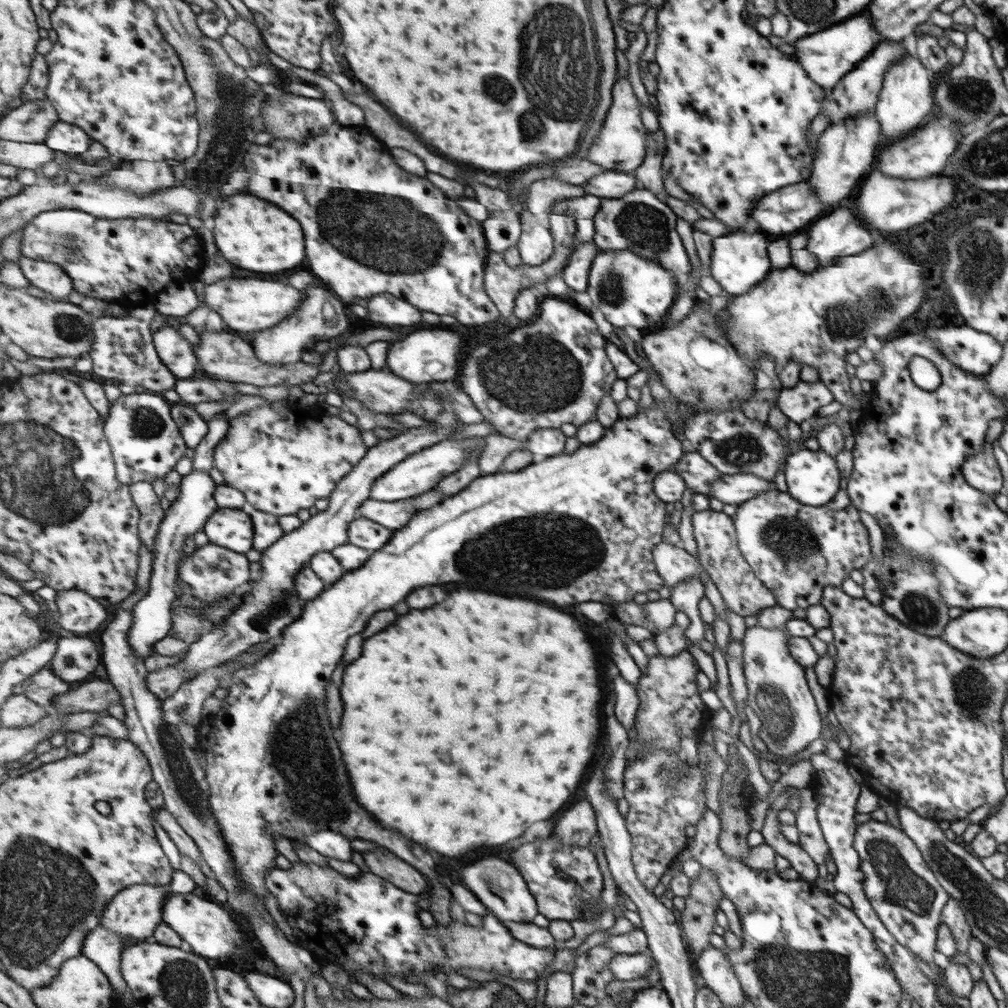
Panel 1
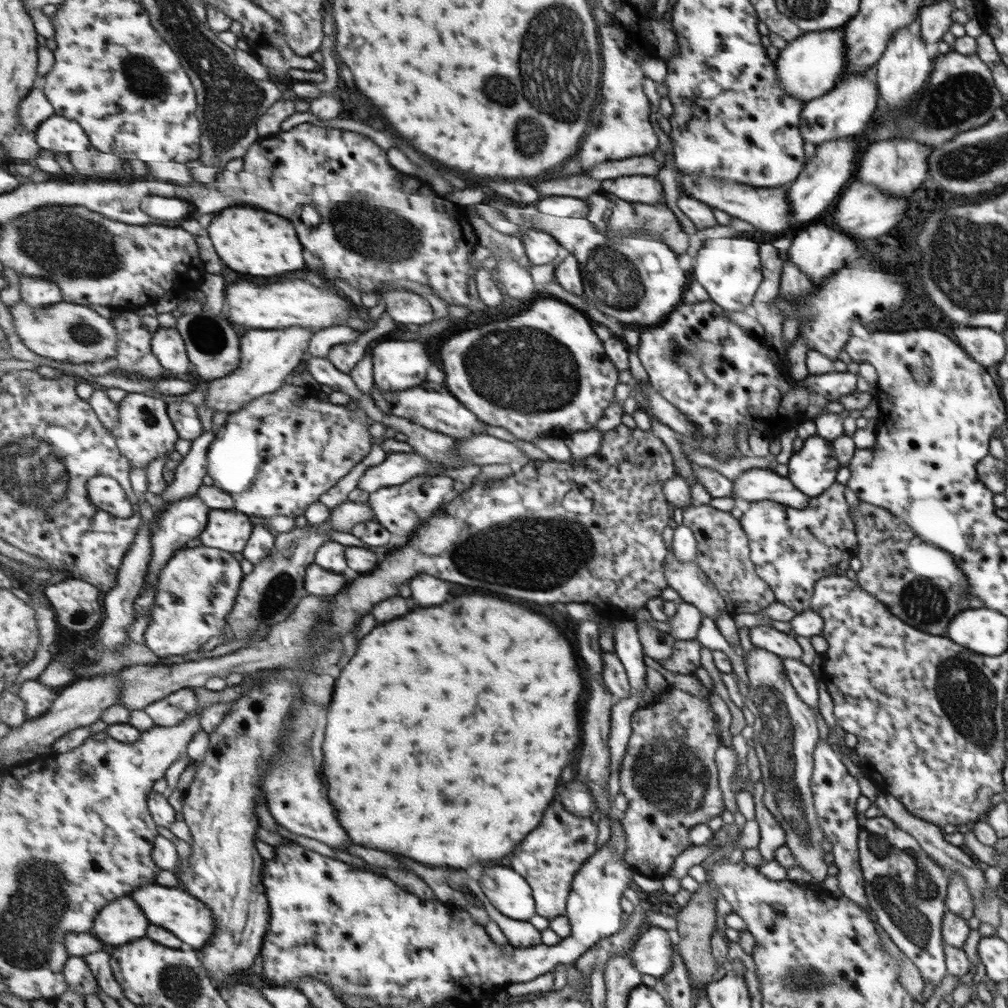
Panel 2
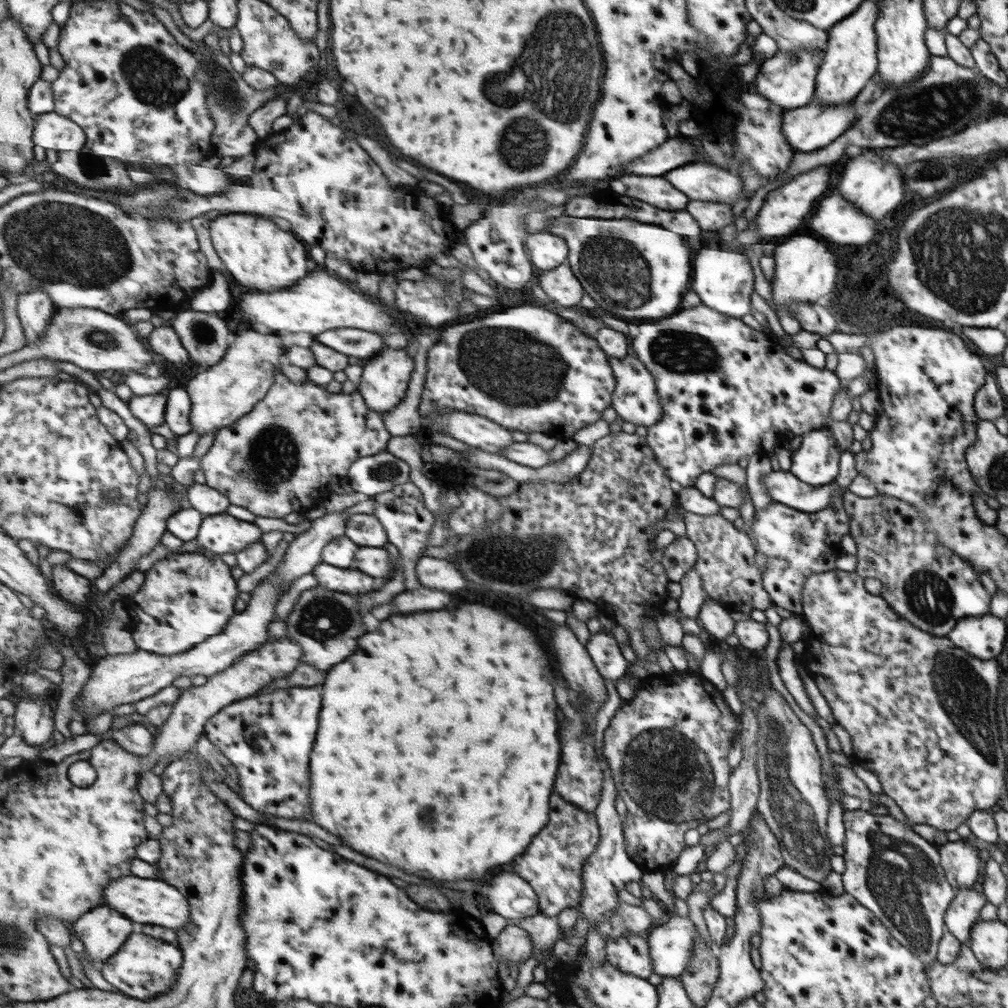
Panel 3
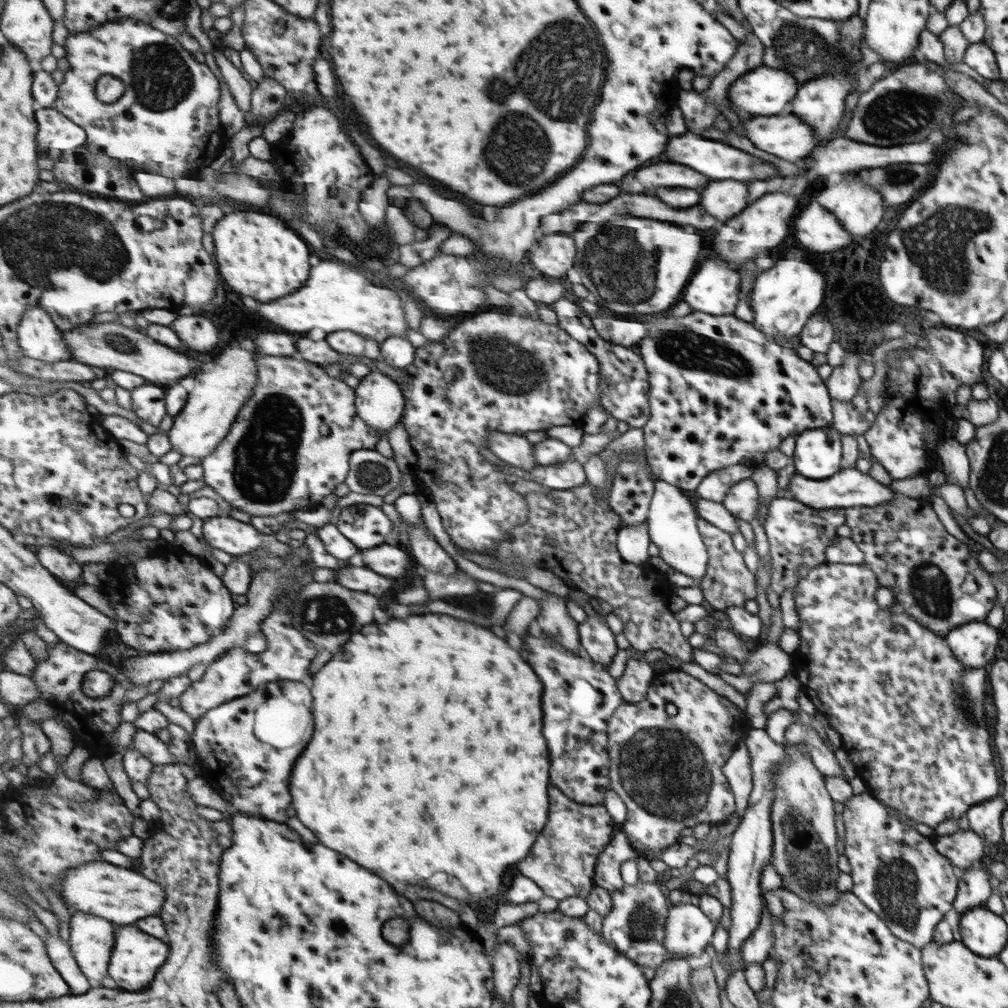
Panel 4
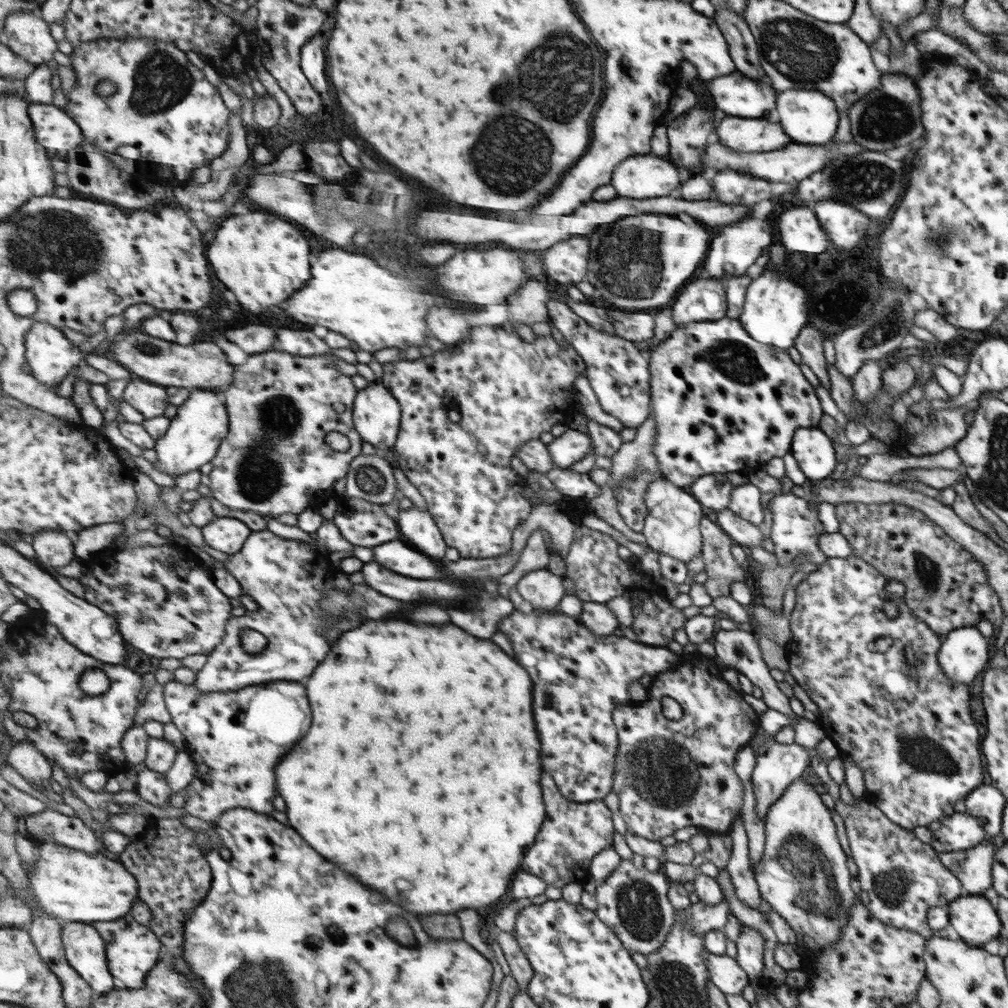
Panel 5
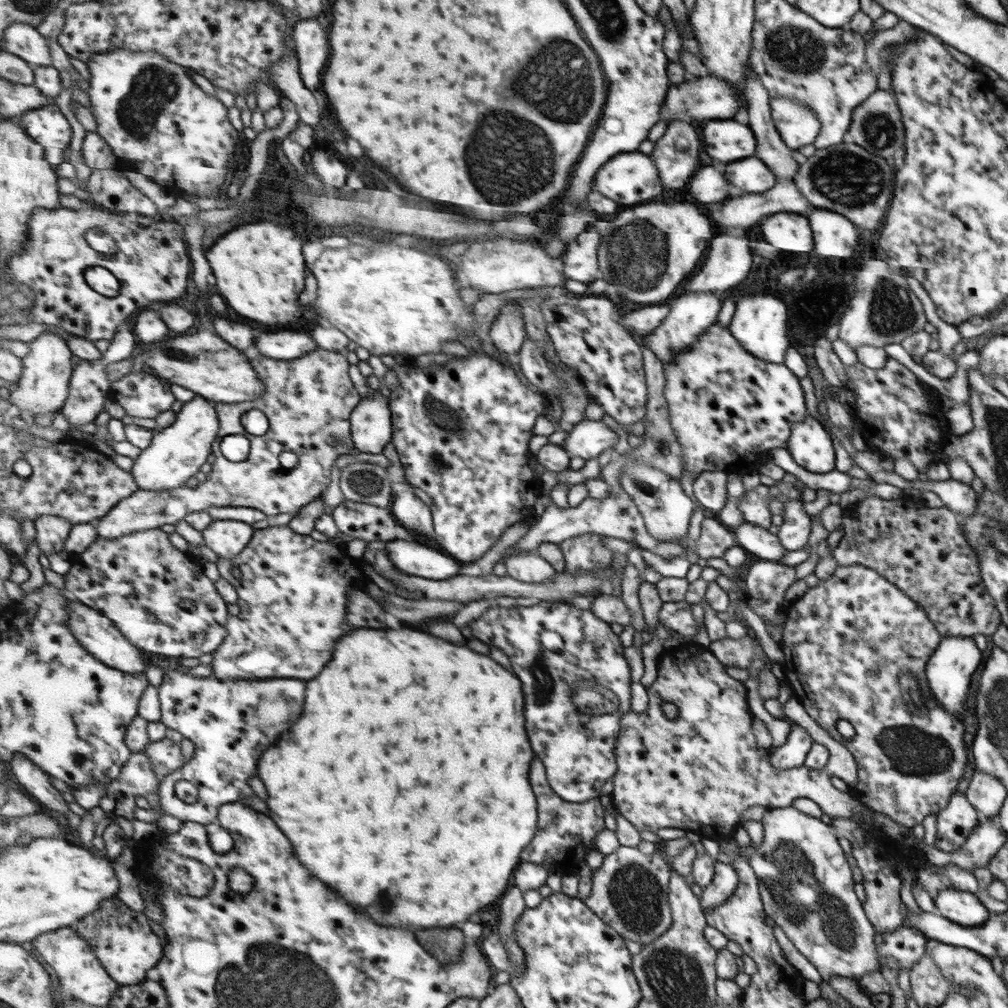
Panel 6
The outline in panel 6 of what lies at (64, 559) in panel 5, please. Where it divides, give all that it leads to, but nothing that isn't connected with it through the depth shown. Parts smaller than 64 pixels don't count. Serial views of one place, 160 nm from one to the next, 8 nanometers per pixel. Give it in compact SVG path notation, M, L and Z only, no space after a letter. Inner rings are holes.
M38 516L35 518L35 539L39 550L49 556L51 554L63 553L66 540L74 525L63 516Z

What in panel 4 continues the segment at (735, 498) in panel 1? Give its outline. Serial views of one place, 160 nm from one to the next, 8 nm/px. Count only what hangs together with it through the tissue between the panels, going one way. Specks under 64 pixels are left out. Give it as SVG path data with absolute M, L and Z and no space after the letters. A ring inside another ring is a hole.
M855 468L841 469L829 479L809 480L804 476L794 473L785 489L785 496L800 501L809 508L819 509L845 509L849 507L870 507L889 502L895 497L905 497L891 491L887 485L877 483L875 479L865 473L860 473Z

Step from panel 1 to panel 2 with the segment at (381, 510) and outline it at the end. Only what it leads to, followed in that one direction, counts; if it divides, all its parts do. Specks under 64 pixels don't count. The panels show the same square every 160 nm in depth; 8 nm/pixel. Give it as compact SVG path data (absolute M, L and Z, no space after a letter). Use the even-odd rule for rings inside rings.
M350 500L333 508L331 517L329 517L329 521L333 523L337 531L348 533L352 532L352 528L356 524L369 520L377 520L373 507L368 502L351 502Z

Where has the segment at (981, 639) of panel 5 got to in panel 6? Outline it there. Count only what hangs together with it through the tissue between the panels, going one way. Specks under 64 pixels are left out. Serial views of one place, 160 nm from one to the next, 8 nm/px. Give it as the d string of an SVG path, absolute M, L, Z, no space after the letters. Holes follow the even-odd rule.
M947 635L935 650L932 652L931 658L927 662L927 688L935 698L936 702L944 708L946 712L950 712L958 719L961 718L961 703L965 703L963 698L967 694L969 688L969 678L975 672L975 668L979 666L981 660L981 650L977 648L976 641L972 637L951 636Z

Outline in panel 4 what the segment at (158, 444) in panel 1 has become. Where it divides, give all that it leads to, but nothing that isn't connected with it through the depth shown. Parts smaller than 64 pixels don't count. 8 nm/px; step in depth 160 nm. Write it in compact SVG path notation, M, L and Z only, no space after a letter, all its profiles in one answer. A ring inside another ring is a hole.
M149 382L143 384L131 390L132 410L139 419L157 427L168 414L166 395L167 388L164 386Z

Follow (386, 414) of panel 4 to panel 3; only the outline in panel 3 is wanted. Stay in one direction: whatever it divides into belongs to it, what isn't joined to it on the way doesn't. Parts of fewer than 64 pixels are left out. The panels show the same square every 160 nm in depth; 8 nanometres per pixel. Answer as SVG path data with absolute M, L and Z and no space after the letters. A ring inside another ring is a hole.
M389 349L382 351L376 357L369 360L363 367L363 373L359 385L359 392L365 397L369 408L378 412L381 416L392 411L392 408L399 407L404 402L404 396L408 392L412 382L412 374L416 364L409 352L403 349Z

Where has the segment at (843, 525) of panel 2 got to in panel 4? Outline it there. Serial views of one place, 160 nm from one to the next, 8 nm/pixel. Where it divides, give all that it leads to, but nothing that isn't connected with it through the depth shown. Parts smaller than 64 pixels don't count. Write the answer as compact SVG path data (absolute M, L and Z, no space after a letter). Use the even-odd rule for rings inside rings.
M784 496L771 499L766 506L766 515L762 522L764 533L769 546L772 570L770 571L770 587L777 596L785 590L796 587L800 581L796 572L799 567L813 569L825 564L825 548L836 537L835 528L845 522L844 509L815 510Z

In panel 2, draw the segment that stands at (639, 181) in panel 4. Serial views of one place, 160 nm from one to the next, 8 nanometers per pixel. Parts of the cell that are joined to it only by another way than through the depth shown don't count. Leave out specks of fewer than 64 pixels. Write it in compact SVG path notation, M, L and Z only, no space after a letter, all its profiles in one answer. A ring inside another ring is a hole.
M679 173L681 184L687 196L704 201L709 208L714 208L730 217L745 221L763 232L783 232L789 228L788 189L781 187L753 187L747 184L737 184L731 180L717 180L715 176L702 174Z

